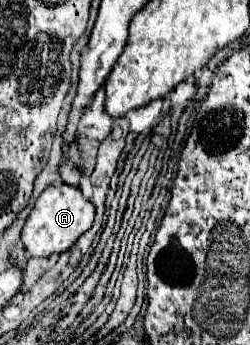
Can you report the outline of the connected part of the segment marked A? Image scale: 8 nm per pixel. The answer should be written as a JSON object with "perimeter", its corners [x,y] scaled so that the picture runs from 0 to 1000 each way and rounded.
{"perimeter":[[[264,528],[200,533],[200,545],[184,545],[160,562],[120,626],[104,632],[104,649],[88,667],[88,707],[128,742],[192,748],[216,730],[232,736],[264,730],[320,690],[320,678],[336,678],[368,655],[376,620],[384,620],[376,591],[328,568],[320,545],[280,539]]]}

